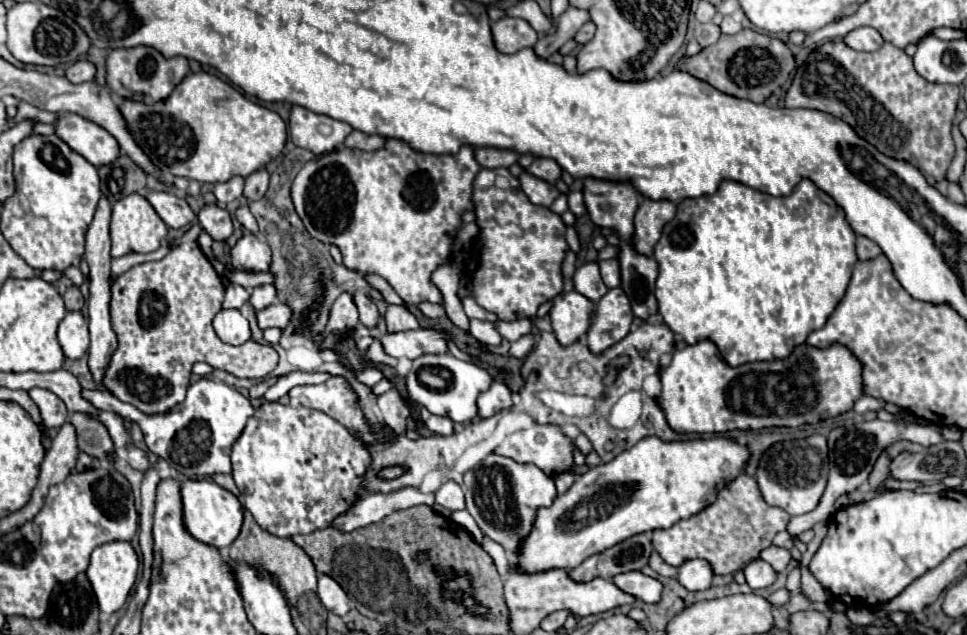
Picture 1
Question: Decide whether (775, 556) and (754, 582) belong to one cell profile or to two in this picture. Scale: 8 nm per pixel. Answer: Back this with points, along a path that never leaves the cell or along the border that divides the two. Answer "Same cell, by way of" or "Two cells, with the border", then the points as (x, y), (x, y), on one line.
Two cells, with the border (760, 558), (763, 559), (763, 561), (769, 563), (769, 565), (771, 565), (771, 567), (773, 567), (773, 569), (779, 575)

